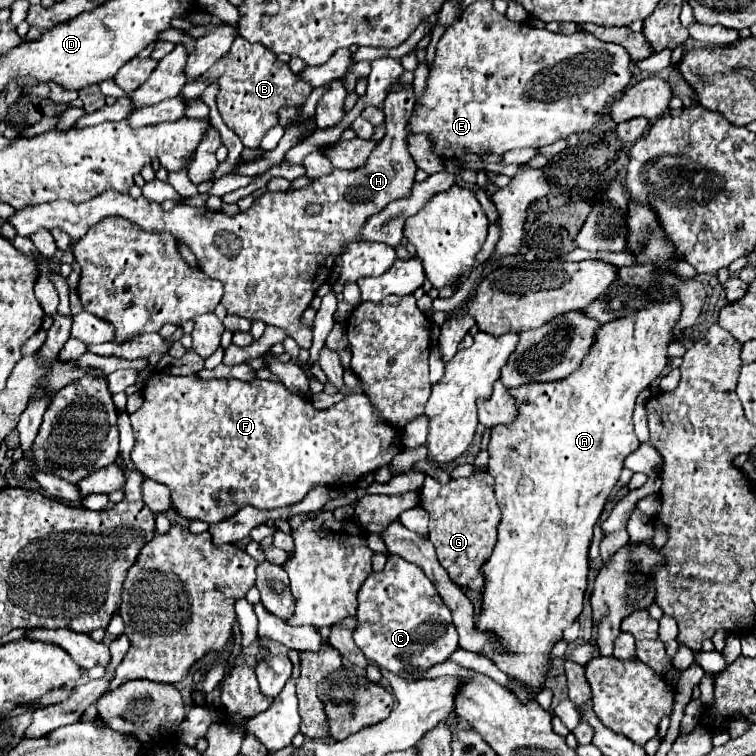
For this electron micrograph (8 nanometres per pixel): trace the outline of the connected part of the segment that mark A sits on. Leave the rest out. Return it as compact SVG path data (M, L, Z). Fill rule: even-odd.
M670 296L664 302L646 302L642 310L600 326L590 352L572 376L556 382L534 382L510 388L508 392L518 406L516 420L492 428L488 472L494 476L494 492L502 516L498 522L498 542L482 568L484 594L476 628L496 636L496 642L500 642L500 646L488 642L480 654L490 658L512 678L514 684L508 688L522 704L542 690L550 670L550 652L554 644L562 640L564 630L572 626L582 612L592 528L620 478L626 456L640 446L632 426L634 402L666 368L666 350L674 338L674 326L680 312L680 300Z

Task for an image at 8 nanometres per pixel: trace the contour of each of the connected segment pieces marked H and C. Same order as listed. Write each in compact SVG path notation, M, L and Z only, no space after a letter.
M398 88L388 94L388 98L382 102L382 112L386 116L386 136L376 144L376 148L372 150L370 158L366 160L366 164L362 168L332 170L326 176L314 178L302 190L266 192L264 196L256 198L248 210L238 212L236 216L228 216L220 210L210 212L204 206L196 208L196 206L184 206L184 204L176 204L170 212L166 212L166 210L162 210L162 206L158 202L152 202L144 196L132 198L128 194L120 194L120 192L110 190L110 192L104 192L104 194L100 194L92 200L80 202L80 204L74 204L70 200L54 200L54 202L40 204L40 206L26 206L22 210L16 210L8 218L8 224L14 226L18 236L30 236L40 228L46 228L46 230L62 228L68 232L70 238L80 240L102 218L122 216L134 224L138 224L146 232L170 232L172 236L176 236L176 240L182 240L184 244L188 244L192 248L192 252L196 254L198 266L204 274L208 274L210 278L216 278L224 284L222 304L228 310L228 314L236 314L236 316L242 316L248 320L260 320L268 326L278 326L290 338L294 338L300 348L308 350L312 346L312 326L302 324L300 316L310 306L316 290L324 282L330 280L336 258L344 252L346 244L362 240L360 230L370 216L382 212L388 202L410 196L418 168L416 168L416 164L408 152L408 146L406 146L406 136L408 136L406 124L408 124L408 116L412 114L414 102L416 102L416 94L412 88Z
M388 556L388 562L382 572L372 572L358 596L358 626L354 630L354 642L364 652L364 656L378 666L390 670L408 680L406 668L430 668L438 662L444 662L458 648L458 632L450 622L450 612L444 606L438 590L428 580L424 570L400 556Z

